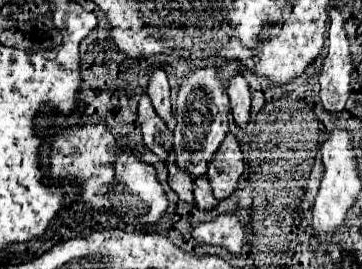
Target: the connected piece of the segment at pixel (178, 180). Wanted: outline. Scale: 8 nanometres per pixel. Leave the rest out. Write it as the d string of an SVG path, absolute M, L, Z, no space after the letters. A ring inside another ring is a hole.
M170 150L168 152L168 158L166 158L166 168L168 168L168 184L170 188L180 196L180 200L184 202L192 202L192 178L186 170L182 170L178 164L176 164L176 152Z

